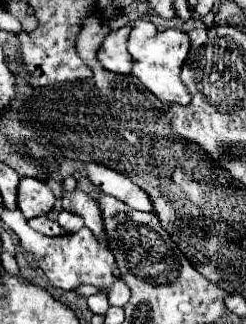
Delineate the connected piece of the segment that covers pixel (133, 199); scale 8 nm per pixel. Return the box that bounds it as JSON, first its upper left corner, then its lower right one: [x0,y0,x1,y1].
[85,164,153,212]

